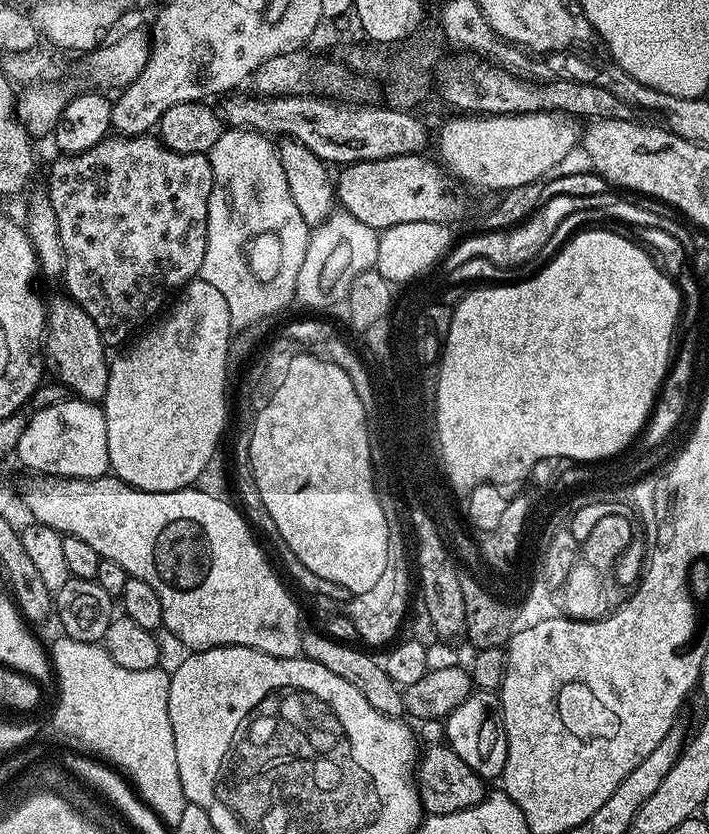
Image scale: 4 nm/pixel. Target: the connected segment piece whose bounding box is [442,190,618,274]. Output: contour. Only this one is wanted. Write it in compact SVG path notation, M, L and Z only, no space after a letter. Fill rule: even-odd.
M606 191L602 194L594 195L559 195L550 198L549 202L540 205L539 210L532 216L528 216L523 223L502 231L483 231L482 234L470 236L466 240L460 241L449 251L442 261L442 268L445 273L455 270L465 262L474 258L484 258L492 264L513 270L532 258L539 257L540 251L545 246L548 239L556 232L558 225L571 216L574 212L586 211L591 209L603 208L617 200L617 195L613 191Z

